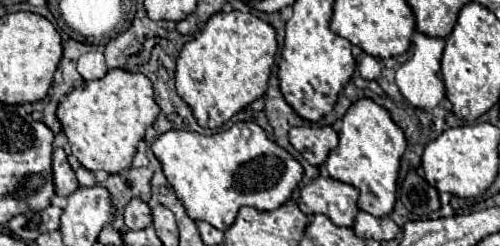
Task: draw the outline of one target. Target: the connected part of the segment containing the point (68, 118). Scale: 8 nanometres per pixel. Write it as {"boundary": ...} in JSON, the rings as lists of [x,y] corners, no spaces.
{"boundary":[[[109,70],[101,80],[85,82],[83,86],[75,88],[57,108],[57,120],[61,122],[63,134],[71,144],[73,156],[91,172],[105,170],[109,174],[119,174],[121,170],[131,166],[133,154],[137,150],[139,140],[145,134],[145,128],[155,122],[159,114],[159,106],[153,100],[153,88],[149,78],[143,74],[133,74],[125,70]]]}

